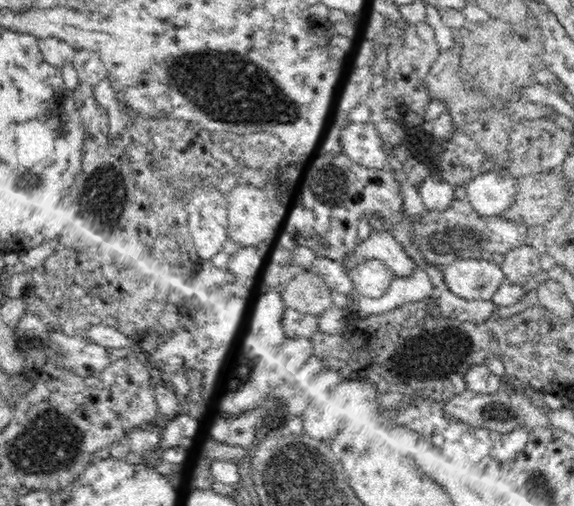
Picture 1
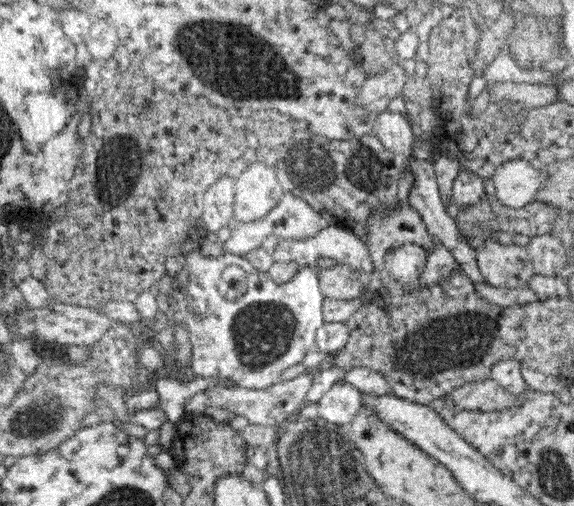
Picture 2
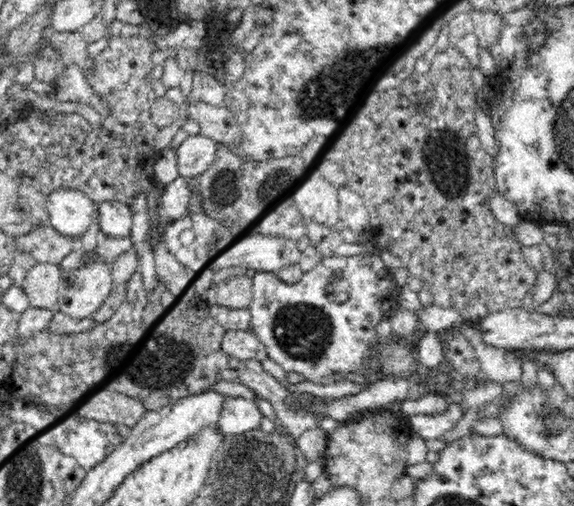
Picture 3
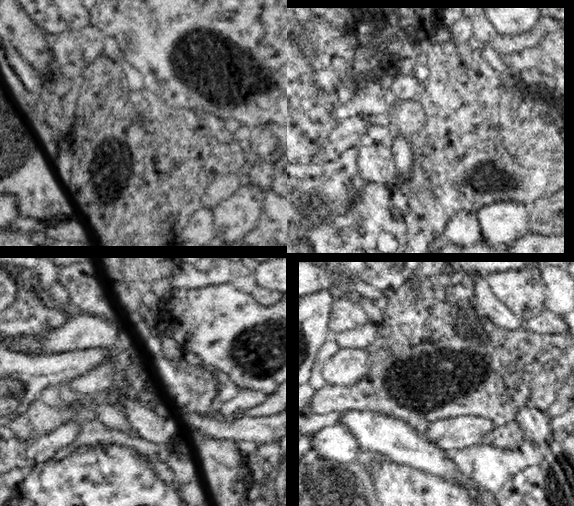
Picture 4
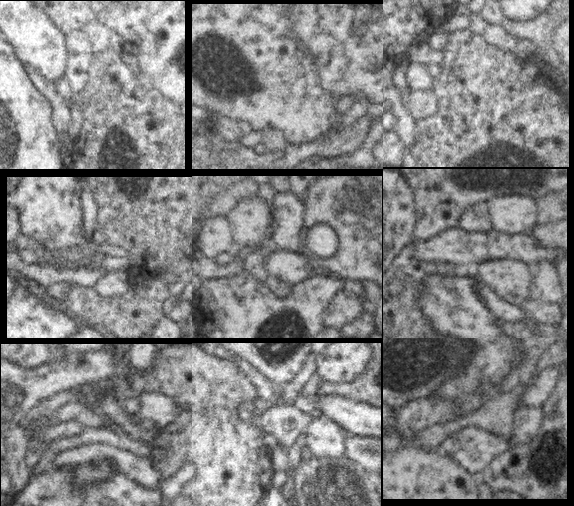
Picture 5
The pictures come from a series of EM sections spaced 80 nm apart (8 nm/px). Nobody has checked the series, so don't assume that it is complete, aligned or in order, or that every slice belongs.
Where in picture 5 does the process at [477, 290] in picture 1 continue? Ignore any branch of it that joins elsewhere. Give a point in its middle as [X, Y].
[510, 279]

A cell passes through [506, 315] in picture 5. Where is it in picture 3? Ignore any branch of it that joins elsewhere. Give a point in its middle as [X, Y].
[125, 266]

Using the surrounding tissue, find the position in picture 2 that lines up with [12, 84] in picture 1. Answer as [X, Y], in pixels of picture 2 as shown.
[30, 57]

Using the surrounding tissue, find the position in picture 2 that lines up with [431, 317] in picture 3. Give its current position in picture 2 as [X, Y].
[141, 314]

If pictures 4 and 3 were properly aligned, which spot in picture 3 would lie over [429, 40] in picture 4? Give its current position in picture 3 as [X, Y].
[145, 34]

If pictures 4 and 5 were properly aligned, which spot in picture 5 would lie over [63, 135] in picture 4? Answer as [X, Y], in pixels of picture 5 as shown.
[71, 135]

